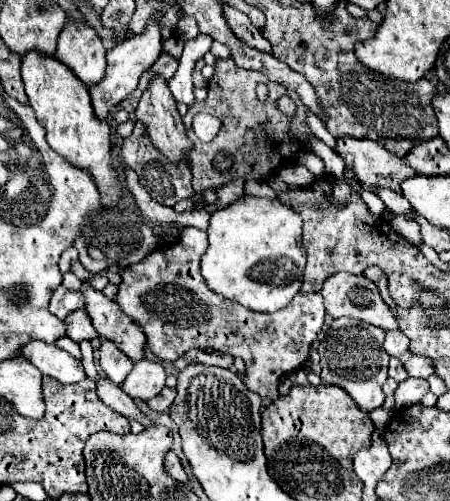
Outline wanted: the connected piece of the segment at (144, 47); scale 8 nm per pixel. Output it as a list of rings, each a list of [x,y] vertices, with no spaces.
[[[149,20],[145,32],[135,34],[131,38],[127,38],[125,42],[113,46],[107,52],[107,72],[105,78],[93,86],[89,86],[89,94],[91,94],[91,104],[95,110],[95,116],[101,120],[107,120],[109,110],[113,106],[117,106],[121,100],[125,100],[139,82],[139,76],[153,66],[153,62],[159,58],[161,54],[161,32],[159,32],[159,22],[157,20]]]

